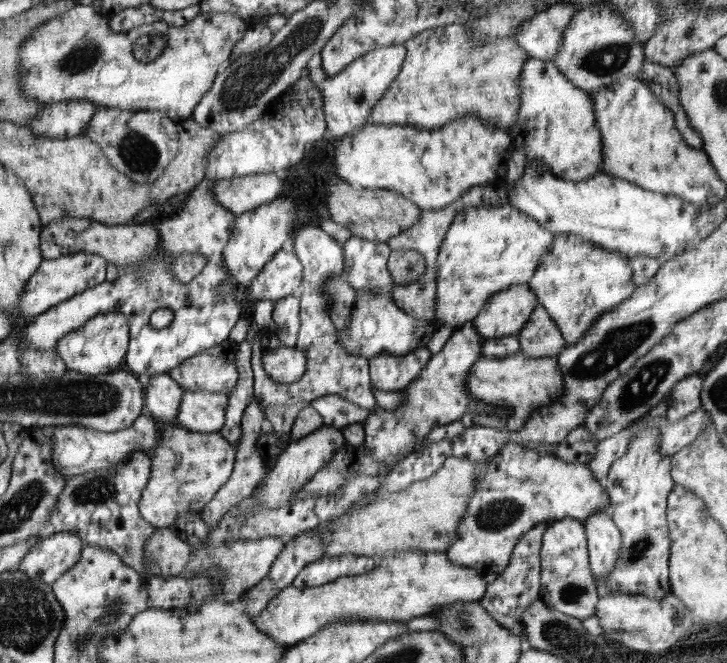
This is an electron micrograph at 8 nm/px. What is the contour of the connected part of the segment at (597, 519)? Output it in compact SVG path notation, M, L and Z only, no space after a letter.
M608 508L586 517L583 526L586 526L586 534L589 535L590 567L594 578L606 579L621 556L624 536Z

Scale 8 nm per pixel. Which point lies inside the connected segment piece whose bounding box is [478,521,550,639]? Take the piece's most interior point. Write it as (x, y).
(505, 599)

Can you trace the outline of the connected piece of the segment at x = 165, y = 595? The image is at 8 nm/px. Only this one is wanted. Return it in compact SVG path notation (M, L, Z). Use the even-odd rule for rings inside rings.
M152 576L145 582L145 588L151 592L149 604L154 608L172 611L193 604L190 584L182 576L170 576L170 578Z

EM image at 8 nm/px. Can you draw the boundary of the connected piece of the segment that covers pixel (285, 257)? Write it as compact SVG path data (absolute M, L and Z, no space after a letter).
M280 249L273 260L245 289L249 297L274 302L289 295L297 295L304 281L304 264L294 252Z

